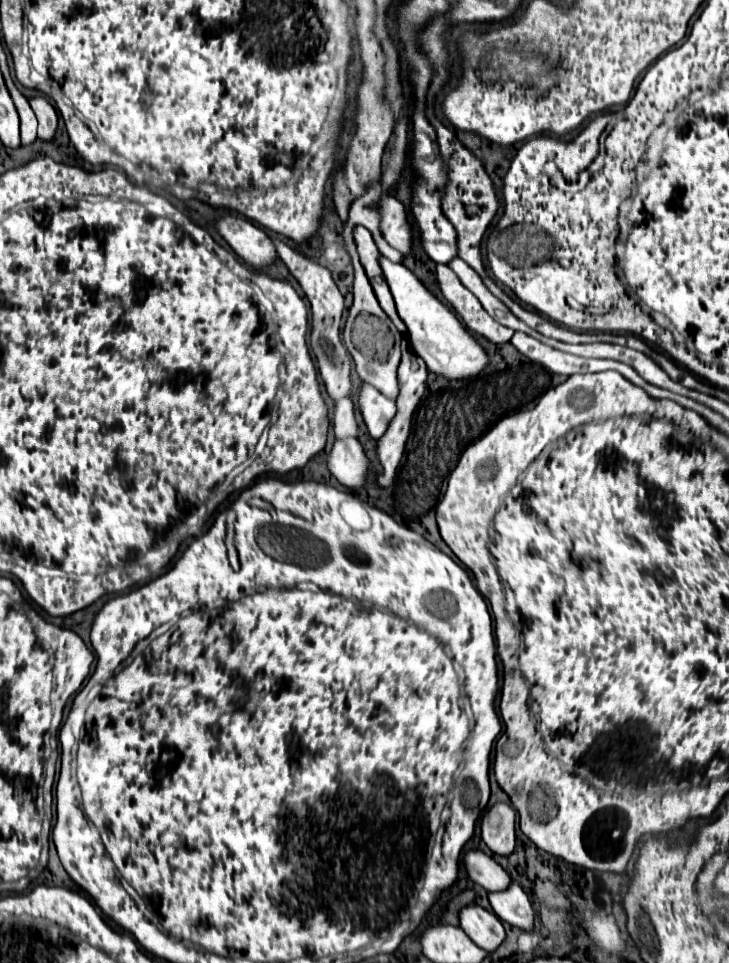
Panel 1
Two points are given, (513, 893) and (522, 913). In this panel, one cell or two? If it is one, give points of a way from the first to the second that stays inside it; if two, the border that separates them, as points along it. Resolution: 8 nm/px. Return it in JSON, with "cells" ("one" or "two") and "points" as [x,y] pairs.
{"cells":"one","points":[[523,911]]}

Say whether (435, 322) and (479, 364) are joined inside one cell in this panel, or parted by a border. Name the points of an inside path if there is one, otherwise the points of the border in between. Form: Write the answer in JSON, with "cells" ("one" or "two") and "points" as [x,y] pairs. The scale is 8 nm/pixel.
{"cells":"one","points":[[459,359]]}

